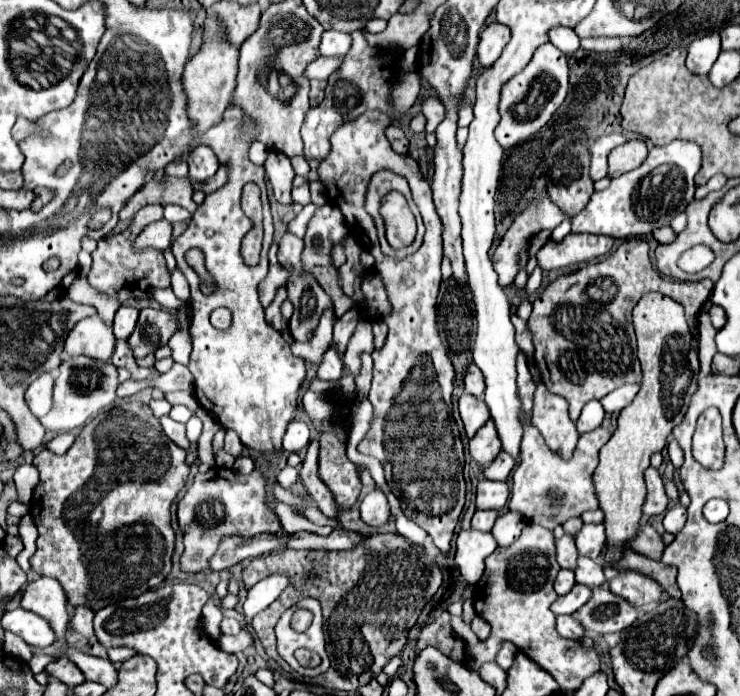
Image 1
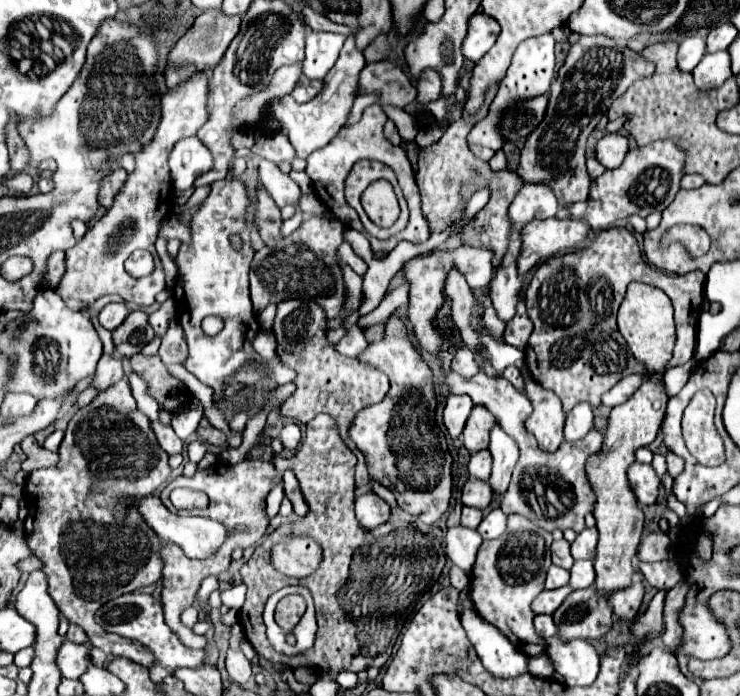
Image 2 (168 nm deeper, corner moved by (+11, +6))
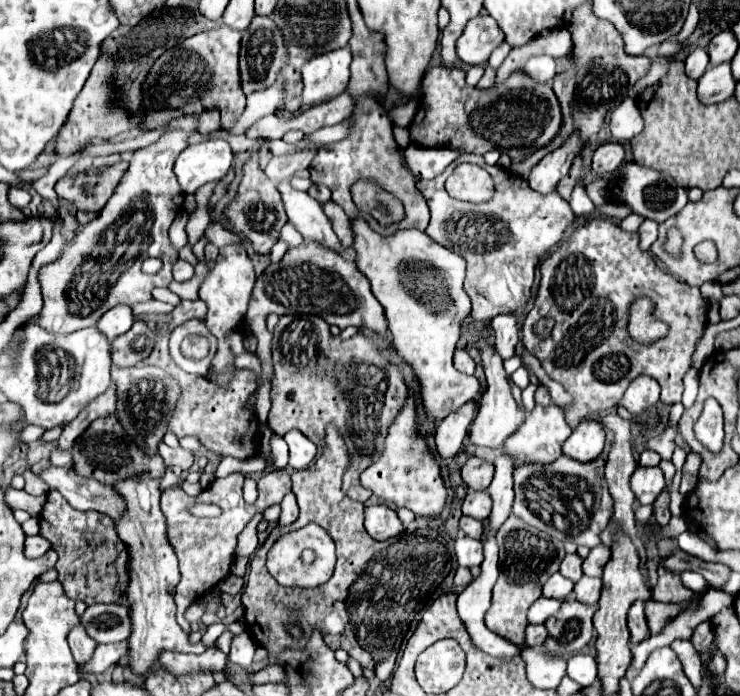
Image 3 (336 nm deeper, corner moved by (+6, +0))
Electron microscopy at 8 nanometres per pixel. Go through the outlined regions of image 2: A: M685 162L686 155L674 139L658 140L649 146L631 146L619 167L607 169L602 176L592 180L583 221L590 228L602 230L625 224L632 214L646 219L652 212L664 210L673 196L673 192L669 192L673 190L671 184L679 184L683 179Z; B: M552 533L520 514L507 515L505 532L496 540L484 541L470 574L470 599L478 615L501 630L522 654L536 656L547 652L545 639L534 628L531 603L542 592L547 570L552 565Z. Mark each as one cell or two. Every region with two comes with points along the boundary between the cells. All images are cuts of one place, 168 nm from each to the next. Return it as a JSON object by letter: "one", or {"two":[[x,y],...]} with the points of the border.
{"A":"one","B":"one"}

